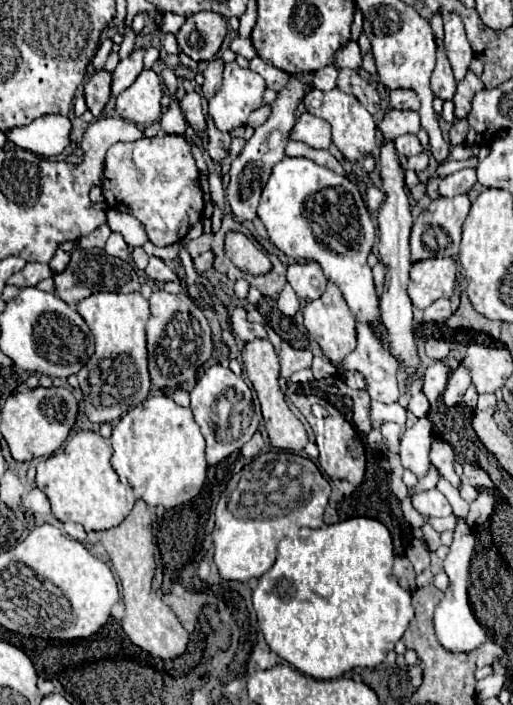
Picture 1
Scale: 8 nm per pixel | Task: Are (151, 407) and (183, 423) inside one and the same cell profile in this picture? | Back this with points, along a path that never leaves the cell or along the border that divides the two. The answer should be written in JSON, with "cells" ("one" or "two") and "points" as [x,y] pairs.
{"cells":"one","points":[[186,420]]}

